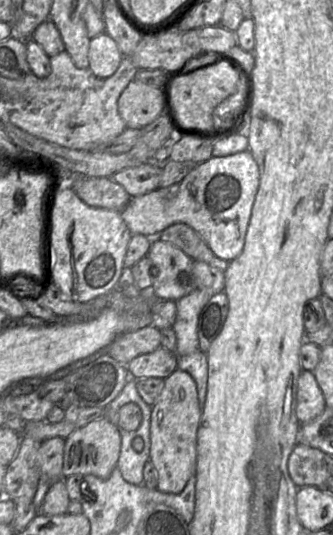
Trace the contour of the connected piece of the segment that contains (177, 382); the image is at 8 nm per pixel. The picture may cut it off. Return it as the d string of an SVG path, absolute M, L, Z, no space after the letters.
M176 369L164 379L164 387L152 406L149 460L157 470L156 488L164 493L179 493L196 470L197 430L202 415L197 386L186 371Z

